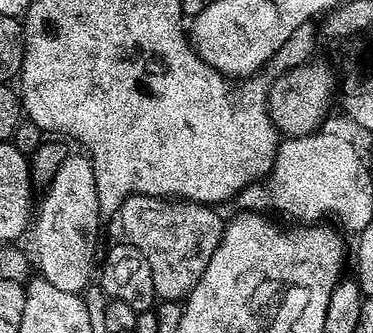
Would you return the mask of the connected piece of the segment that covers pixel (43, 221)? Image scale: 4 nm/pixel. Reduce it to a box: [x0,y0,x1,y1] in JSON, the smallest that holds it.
[31,155,103,293]

